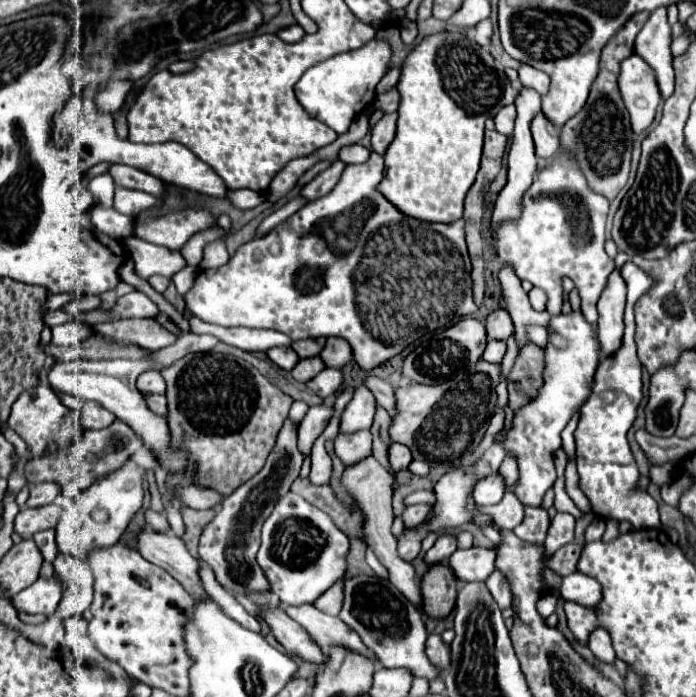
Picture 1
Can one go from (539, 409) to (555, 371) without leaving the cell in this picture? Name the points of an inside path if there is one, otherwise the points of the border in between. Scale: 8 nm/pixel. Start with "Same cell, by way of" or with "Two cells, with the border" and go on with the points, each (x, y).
Same cell, by way of (556, 392)

